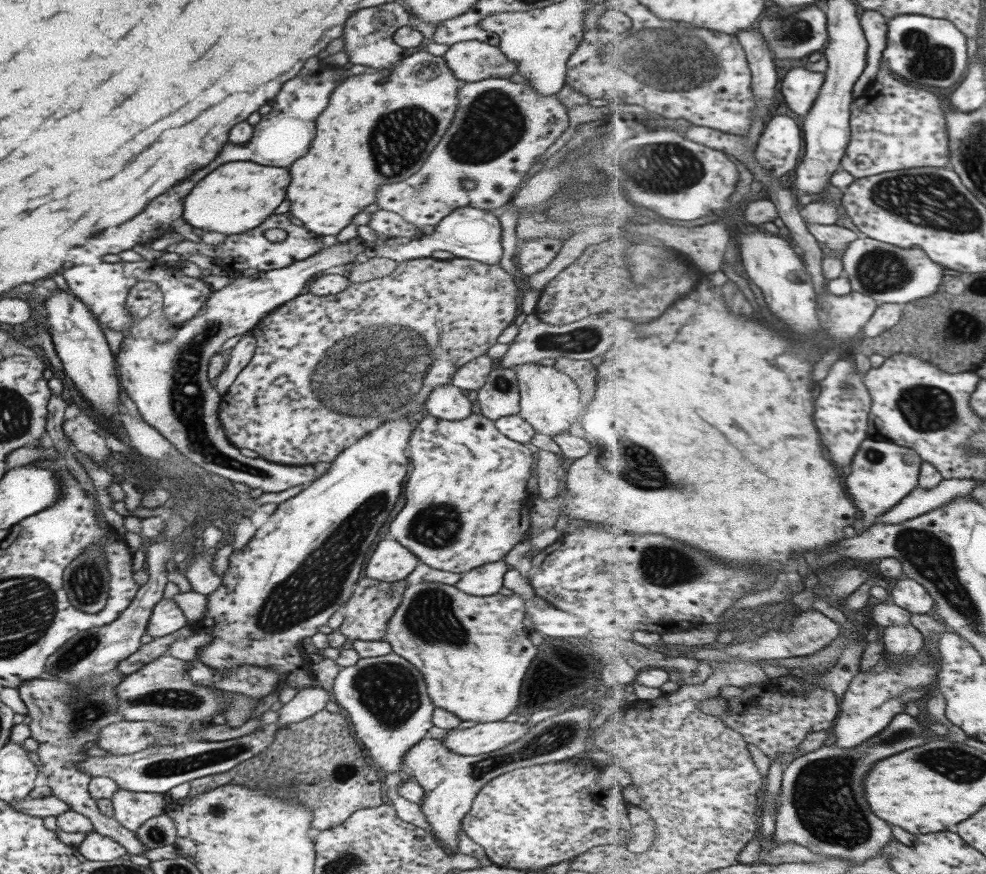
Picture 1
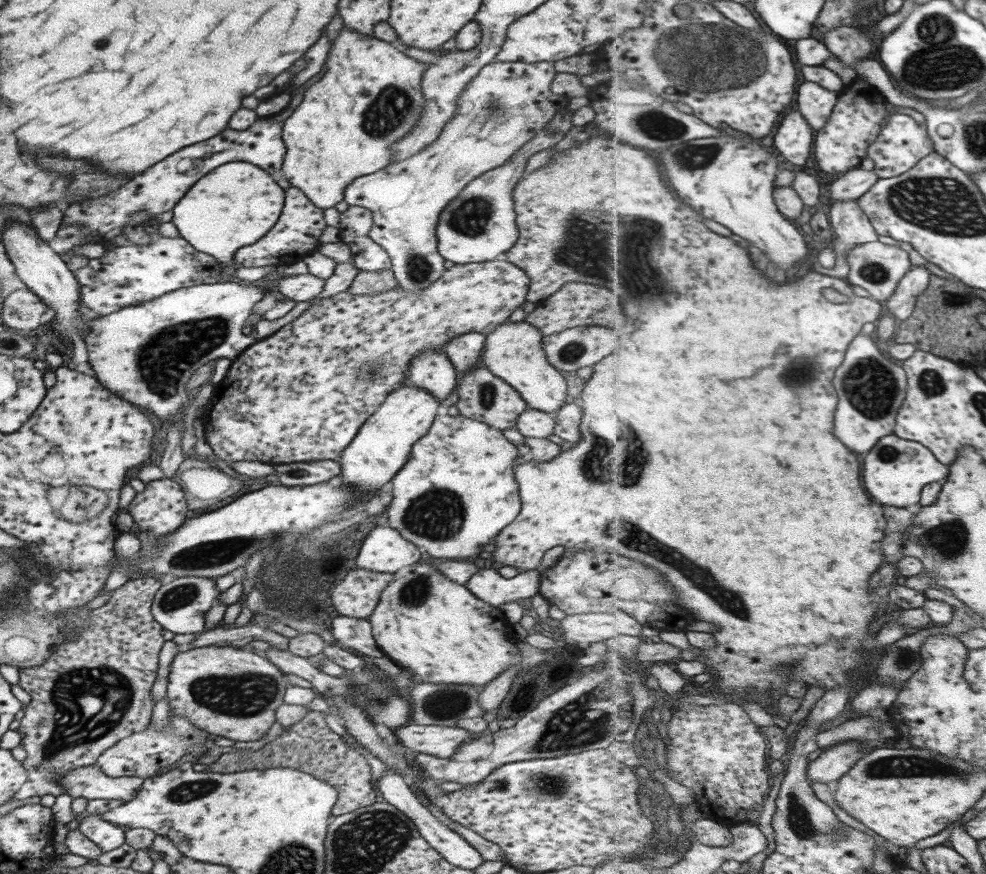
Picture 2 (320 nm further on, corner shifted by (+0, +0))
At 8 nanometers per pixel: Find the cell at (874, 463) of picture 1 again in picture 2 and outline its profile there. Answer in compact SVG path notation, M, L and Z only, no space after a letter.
M895 433L887 438L883 437L879 446L875 446L875 450L871 450L865 458L865 486L867 490L871 490L871 496L885 506L916 509L920 507L923 488L926 489L931 482L945 481L950 474L950 466L937 460L930 448L895 436Z

